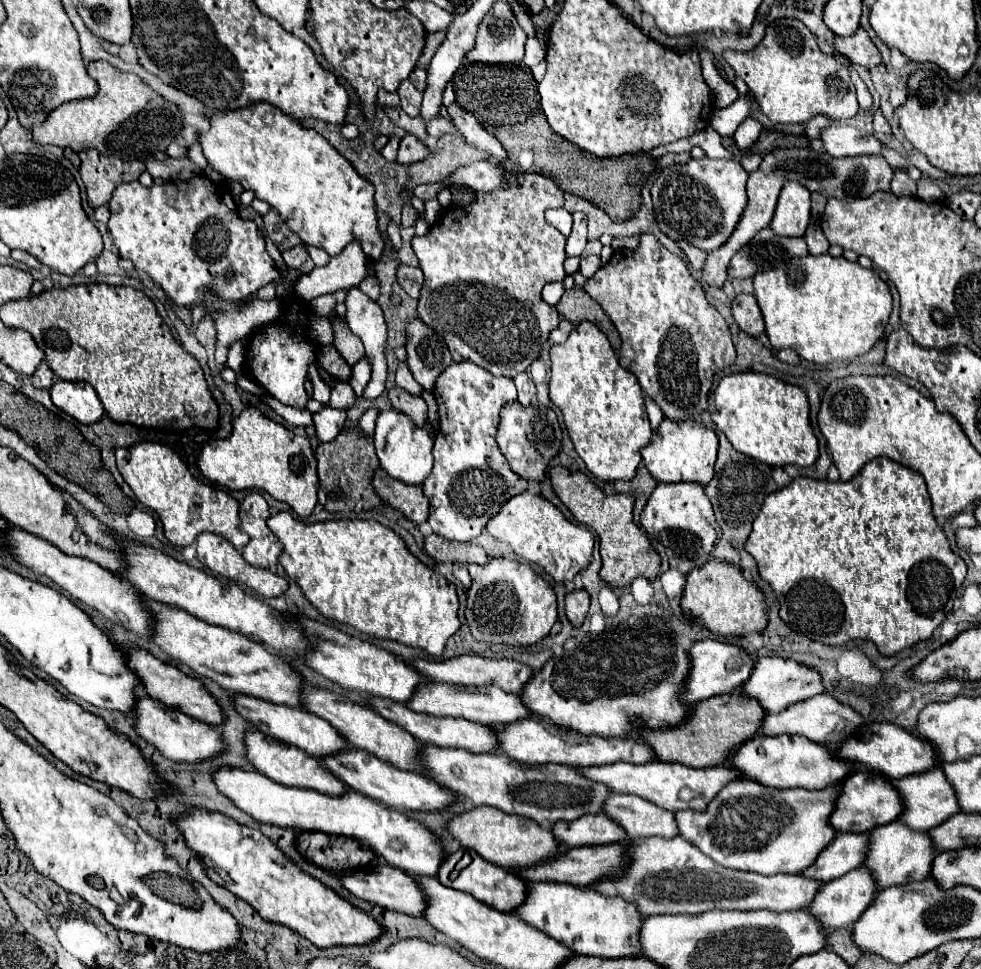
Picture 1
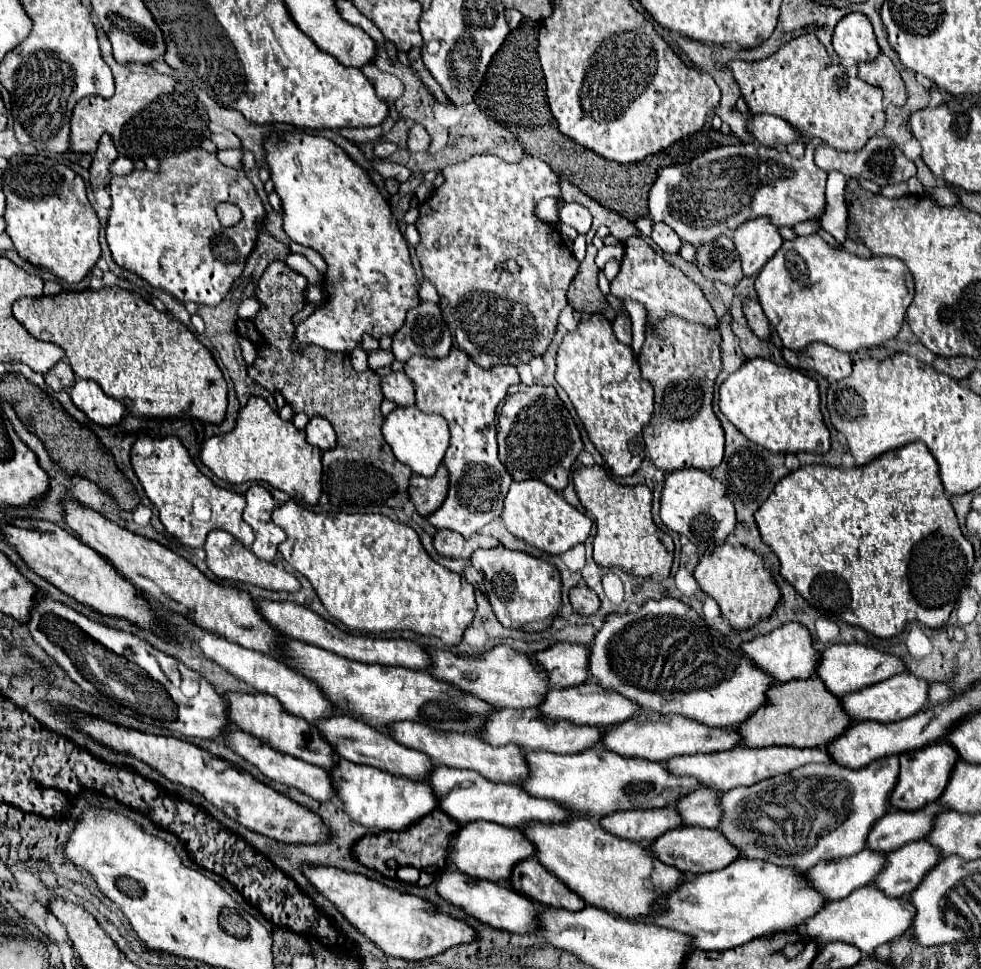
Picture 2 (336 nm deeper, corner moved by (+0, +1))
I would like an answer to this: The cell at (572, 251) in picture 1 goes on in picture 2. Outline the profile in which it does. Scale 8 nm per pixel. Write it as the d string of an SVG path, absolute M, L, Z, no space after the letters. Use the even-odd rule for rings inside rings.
M565 203L563 209L559 211L559 219L561 219L561 223L571 225L573 229L577 229L577 233L583 233L583 235L591 227L589 211L583 205L579 205L579 203Z

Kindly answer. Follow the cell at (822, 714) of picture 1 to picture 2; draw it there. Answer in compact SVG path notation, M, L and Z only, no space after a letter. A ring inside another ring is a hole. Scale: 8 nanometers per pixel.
M899 673L893 675L891 679L871 685L867 689L855 691L845 695L843 699L843 707L845 711L851 715L851 719L855 721L879 721L879 723L889 723L889 721L897 721L897 719L905 719L909 715L915 715L917 711L921 711L927 701L929 701L929 681L909 675L909 673Z

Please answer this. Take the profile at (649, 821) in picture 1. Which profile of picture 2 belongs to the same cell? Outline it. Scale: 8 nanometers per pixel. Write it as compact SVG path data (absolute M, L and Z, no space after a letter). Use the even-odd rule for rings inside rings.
M699 789L687 797L683 797L677 805L681 815L685 815L685 825L699 827L719 827L723 811L721 811L721 793L715 789Z

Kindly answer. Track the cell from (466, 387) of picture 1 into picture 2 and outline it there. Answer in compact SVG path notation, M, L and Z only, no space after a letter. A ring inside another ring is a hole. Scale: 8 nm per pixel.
M455 347L443 359L425 359L423 355L413 355L405 363L405 373L415 383L415 405L425 413L443 415L451 431L451 445L443 459L449 469L449 493L443 505L431 513L427 521L435 529L451 529L463 537L469 537L501 515L503 497L513 483L511 475L497 457L495 411L505 399L507 387L519 383L519 373L515 365L509 363L493 365L491 369L477 367L477 363Z

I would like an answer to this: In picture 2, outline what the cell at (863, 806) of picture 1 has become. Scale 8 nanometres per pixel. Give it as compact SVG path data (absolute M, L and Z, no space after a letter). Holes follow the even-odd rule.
M931 743L925 745L917 751L907 751L899 755L901 759L901 775L897 781L897 787L891 793L891 805L905 809L905 811L915 811L925 807L927 803L933 803L939 799L939 795L945 791L949 783L949 775L959 761L955 747L949 747L949 743Z

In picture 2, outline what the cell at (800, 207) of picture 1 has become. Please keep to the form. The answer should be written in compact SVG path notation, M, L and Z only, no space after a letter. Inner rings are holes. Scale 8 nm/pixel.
M761 217L749 219L741 227L737 227L733 241L735 241L735 251L741 257L741 267L745 277L757 275L783 243L777 227L773 227L769 219Z

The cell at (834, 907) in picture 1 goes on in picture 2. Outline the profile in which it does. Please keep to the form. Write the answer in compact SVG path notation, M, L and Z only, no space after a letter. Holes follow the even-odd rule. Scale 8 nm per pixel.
M927 839L907 843L887 855L887 865L873 885L883 889L889 897L907 897L917 889L935 863L939 863L939 859L941 851L937 851L937 847L933 847Z

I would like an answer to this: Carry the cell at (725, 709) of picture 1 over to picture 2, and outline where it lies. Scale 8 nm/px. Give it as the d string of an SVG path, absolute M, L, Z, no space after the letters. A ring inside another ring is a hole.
M819 677L797 679L787 683L775 683L767 693L767 703L753 713L737 729L743 731L745 747L825 747L843 735L851 725L851 717L841 705L841 699L833 695Z

